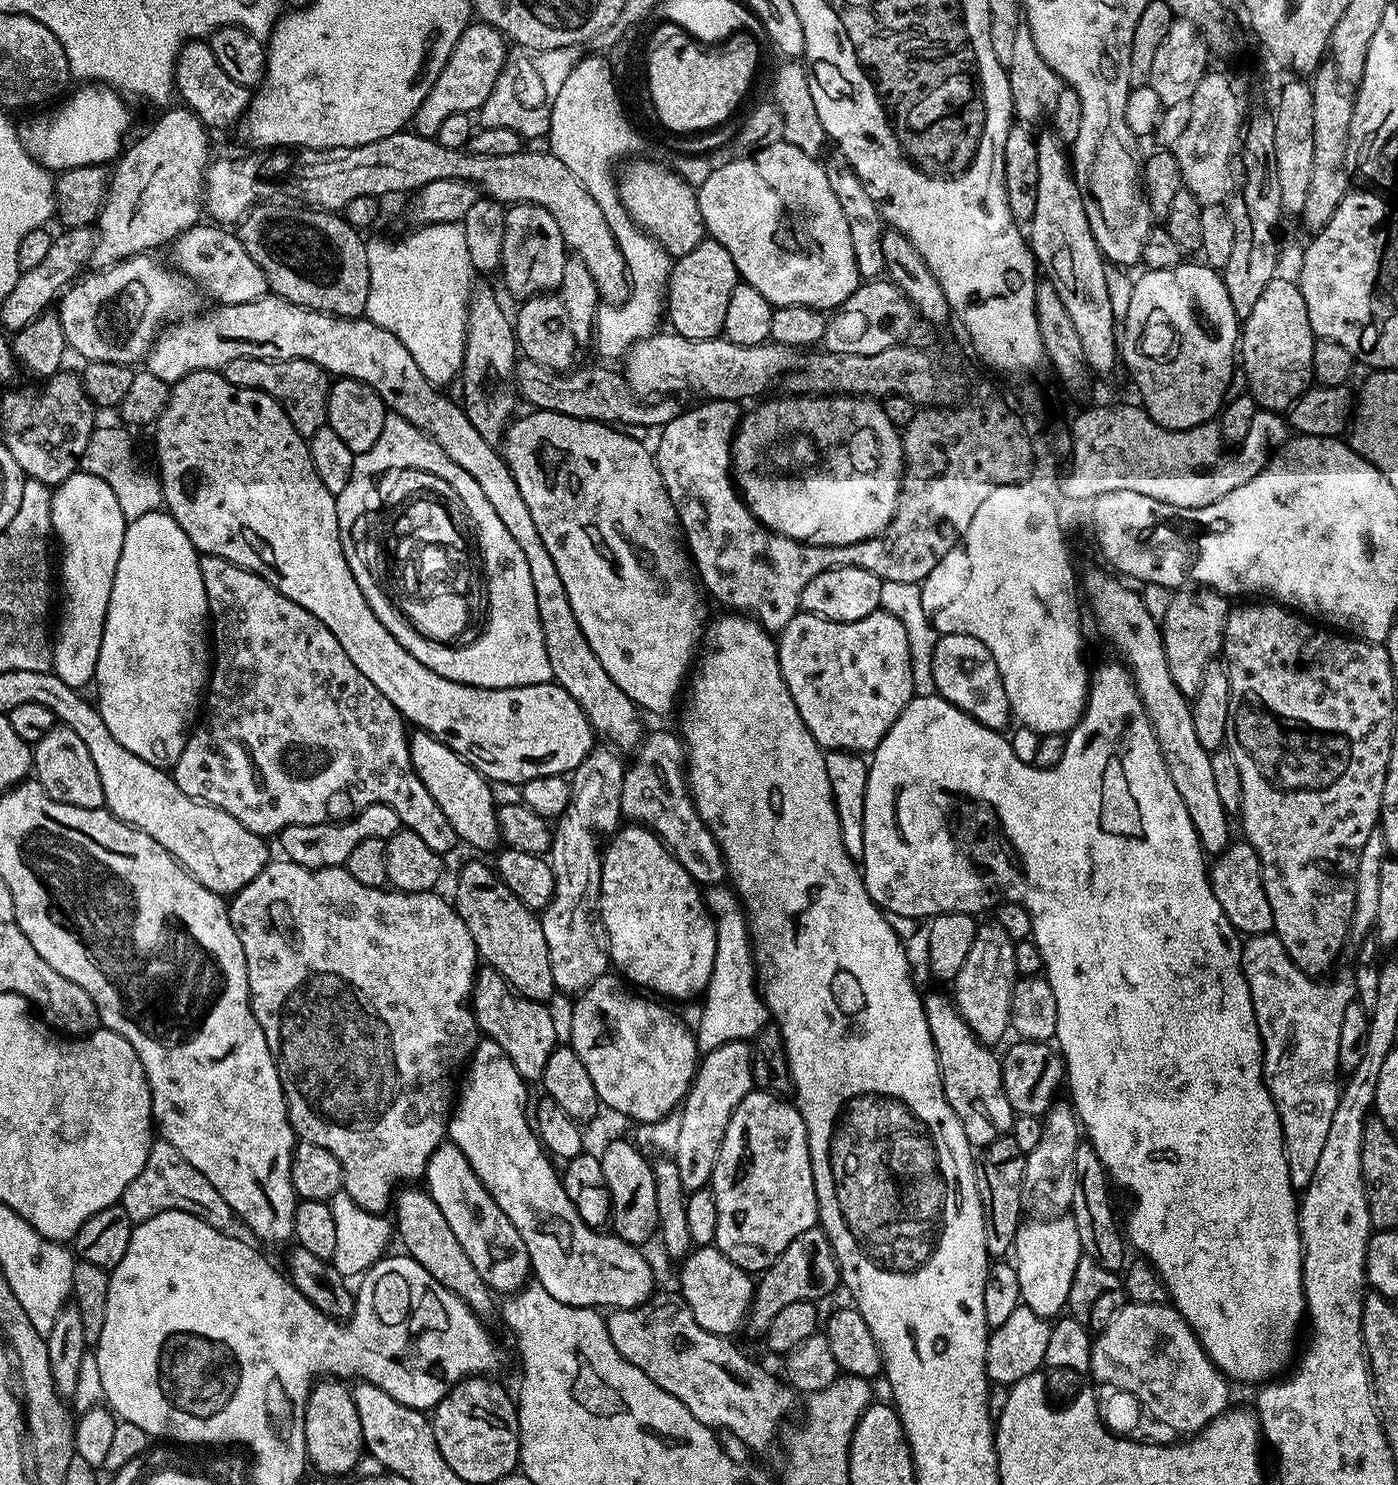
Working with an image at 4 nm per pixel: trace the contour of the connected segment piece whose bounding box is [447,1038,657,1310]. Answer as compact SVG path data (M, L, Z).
M481 1039L470 1057L467 1072L468 1077L465 1080L463 1077L458 1099L450 1113L447 1139L456 1144L462 1154L466 1154L472 1175L478 1177L480 1185L488 1191L491 1203L500 1207L497 1208L499 1215L510 1218L510 1222L514 1222L514 1230L522 1234L535 1283L541 1284L546 1294L558 1298L558 1302L566 1302L566 1306L615 1310L645 1304L657 1287L647 1258L640 1253L643 1251L637 1245L627 1244L607 1231L594 1229L578 1218L578 1210L574 1210L574 1202L570 1202L564 1189L561 1173L551 1164L553 1161L549 1153L530 1123L529 1109L528 1112L524 1109L528 1104L528 1092L524 1089L527 1088L526 1082L518 1074L514 1062L510 1062L506 1050L502 1050L498 1042Z

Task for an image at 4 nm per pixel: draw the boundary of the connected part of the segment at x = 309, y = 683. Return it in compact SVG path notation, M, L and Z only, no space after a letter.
M201 555L200 569L202 570L202 586L206 586L206 598L208 599L210 644L214 649L214 655L210 660L210 679L206 689L210 700L208 702L207 699L206 707L202 712L204 721L197 728L195 725L188 741L184 743L184 749L178 762L174 765L178 790L182 790L182 794L186 794L190 798L202 800L205 804L213 804L215 808L226 810L226 814L238 818L238 822L242 822L242 826L246 826L246 830L265 838L275 837L286 826L331 824L347 820L348 817L361 812L366 806L385 804L390 806L390 810L394 810L394 814L398 814L401 825L414 834L418 834L418 838L422 838L422 842L426 842L426 846L430 846L430 850L447 854L455 844L458 844L456 831L454 826L450 826L446 814L442 814L442 810L438 810L438 802L434 802L434 798L430 798L430 790L426 790L426 786L422 786L422 778L418 778L418 774L414 770L408 750L410 732L406 727L404 717L392 705L390 698L386 698L386 694L382 694L382 690L378 690L378 686L374 686L374 682L370 682L370 678L366 678L366 674L362 674L362 670L358 670L358 666L354 666L354 662L350 662L350 658L346 658L346 650L342 650L342 646L338 646L338 638L334 638L334 634L330 634L330 630L321 620L314 618L314 614L310 614L310 610L298 606L298 602L290 602L290 598L286 598L278 590L274 590L274 586L270 586L270 582L266 582L258 574L254 574L234 562L226 562L226 558L218 558L217 556Z

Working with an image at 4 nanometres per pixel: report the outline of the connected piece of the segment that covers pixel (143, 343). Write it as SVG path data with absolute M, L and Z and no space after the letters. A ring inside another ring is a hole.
M141 254L131 256L108 268L92 270L83 278L77 279L59 297L58 315L64 331L64 337L71 351L76 351L81 356L81 361L97 360L98 362L116 362L136 366L148 355L148 349L160 335L162 329L173 323L187 320L199 313L201 289L178 271L173 271L167 263L155 260L155 255Z

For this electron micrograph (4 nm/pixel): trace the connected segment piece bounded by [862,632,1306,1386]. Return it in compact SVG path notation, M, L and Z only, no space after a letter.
M949 632L941 635L937 644L934 646L932 674L936 683L938 694L928 697L918 697L913 695L912 699L902 710L899 718L890 726L890 730L882 738L882 742L871 753L870 763L868 765L868 785L866 786L866 818L864 819L864 854L862 857L862 875L864 885L870 894L870 898L885 913L896 916L941 916L947 912L967 912L969 914L980 914L983 908L991 909L997 902L1012 901L1022 902L1024 907L1029 909L1030 922L1032 923L1031 939L1038 946L1042 954L1044 963L1044 972L1050 982L1050 990L1054 990L1054 1002L1058 1002L1058 1026L1056 1027L1055 1043L1064 1057L1066 1065L1066 1084L1072 1087L1072 1096L1070 1103L1076 1109L1076 1115L1086 1133L1087 1139L1092 1145L1092 1149L1098 1154L1102 1166L1108 1171L1111 1183L1113 1185L1121 1184L1126 1191L1132 1192L1136 1199L1136 1205L1132 1208L1132 1213L1128 1216L1128 1228L1126 1224L1126 1240L1129 1245L1137 1248L1139 1255L1147 1259L1148 1263L1156 1269L1156 1273L1162 1278L1170 1297L1170 1303L1177 1312L1182 1314L1185 1322L1191 1326L1192 1333L1200 1339L1200 1344L1206 1350L1206 1354L1214 1362L1214 1366L1223 1372L1229 1381L1241 1380L1244 1384L1263 1385L1273 1378L1279 1377L1281 1373L1289 1367L1293 1359L1296 1348L1296 1331L1300 1324L1305 1323L1306 1309L1304 1306L1304 1283L1302 1282L1302 1262L1304 1261L1304 1247L1300 1241L1300 1214L1298 1211L1298 1196L1290 1182L1290 1170L1286 1166L1286 1154L1284 1153L1284 1135L1282 1126L1278 1118L1278 1110L1270 1098L1268 1088L1264 1084L1264 1048L1260 1045L1260 1031L1254 1018L1254 1006L1250 998L1250 986L1244 977L1242 970L1242 936L1236 931L1236 927L1222 914L1222 906L1218 906L1218 898L1214 898L1214 890L1208 881L1206 871L1206 853L1200 847L1200 839L1194 830L1194 822L1190 822L1190 814L1186 810L1186 802L1182 802L1182 794L1174 786L1174 781L1170 778L1170 770L1166 770L1164 756L1160 752L1158 742L1154 738L1154 730L1148 721L1144 707L1142 706L1136 687L1132 681L1132 675L1123 663L1100 664L1095 665L1094 671L1090 676L1090 687L1088 689L1088 702L1084 705L1084 712L1080 715L1080 721L1072 727L1072 731L1066 736L1066 750L1062 754L1062 762L1058 762L1052 768L1038 768L1026 762L1018 762L1014 758L1014 750L1007 735L999 736L992 728L1000 728L1007 720L1010 720L1010 712L1006 707L1004 698L1004 687L1002 678L998 674L998 666L978 638L970 638L966 634Z

